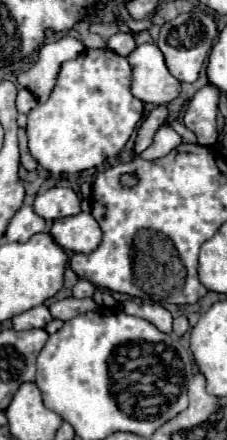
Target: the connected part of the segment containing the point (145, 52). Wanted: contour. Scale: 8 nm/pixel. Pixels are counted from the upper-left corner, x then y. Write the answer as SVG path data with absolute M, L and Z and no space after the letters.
M157 44L137 46L127 60L133 68L131 92L135 98L147 104L169 104L179 96L181 82L167 70L163 52Z

